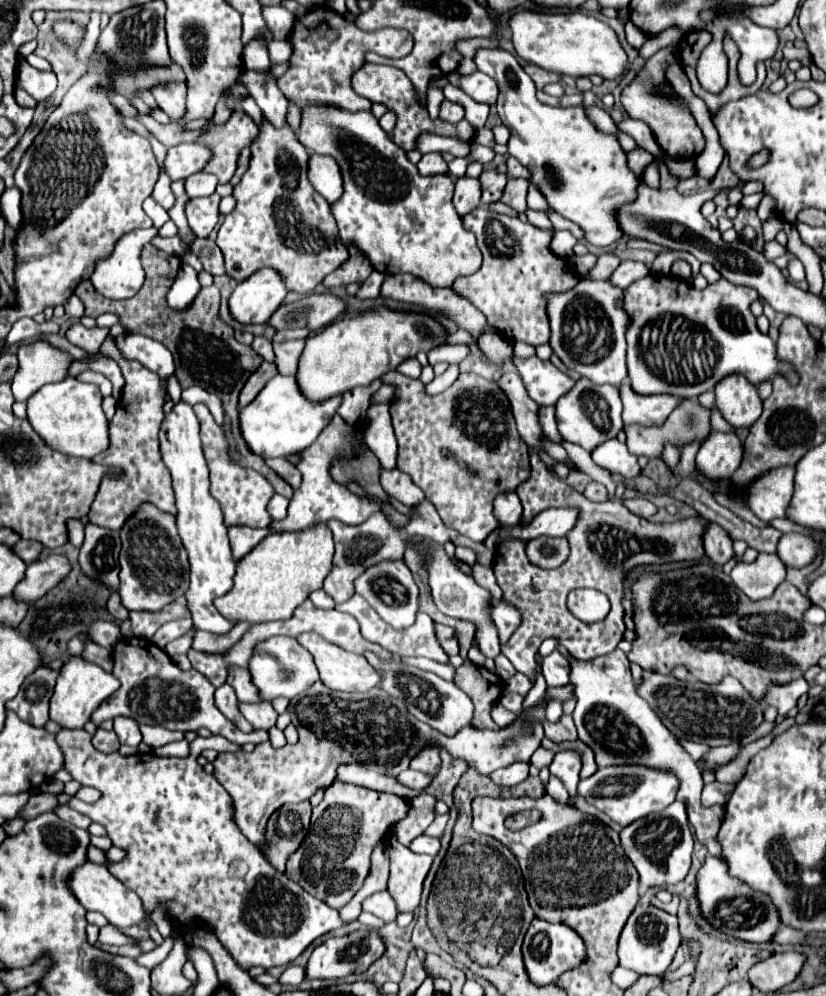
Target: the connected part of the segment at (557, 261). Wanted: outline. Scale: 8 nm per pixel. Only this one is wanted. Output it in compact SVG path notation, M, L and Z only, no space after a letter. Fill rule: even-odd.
M477 207L465 215L463 227L475 233L483 253L483 267L475 275L455 279L453 291L469 299L487 317L489 327L501 331L509 341L523 341L533 347L547 343L549 321L543 295L569 291L579 281L569 261L551 251L553 231L533 227L519 217L493 213L485 207Z

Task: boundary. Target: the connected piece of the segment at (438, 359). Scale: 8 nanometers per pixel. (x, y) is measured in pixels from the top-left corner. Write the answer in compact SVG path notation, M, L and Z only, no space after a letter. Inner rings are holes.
M464 344L446 345L435 348L427 353L429 365L446 362L448 364L459 363L469 354L469 347Z

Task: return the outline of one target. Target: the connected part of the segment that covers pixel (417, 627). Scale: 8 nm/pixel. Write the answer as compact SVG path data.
M417 613L417 619L409 629L387 631L381 643L393 655L427 657L437 663L449 663L449 657L445 655L435 633L435 621L429 619L429 615L425 613Z

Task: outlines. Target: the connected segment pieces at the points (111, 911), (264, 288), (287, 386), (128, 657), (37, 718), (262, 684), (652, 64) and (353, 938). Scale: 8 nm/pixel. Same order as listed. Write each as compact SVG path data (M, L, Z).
M91 861L83 863L81 867L77 867L71 873L69 887L73 889L75 897L79 899L79 903L87 911L99 911L99 913L103 913L107 917L107 921L111 925L119 927L119 929L133 927L133 925L139 925L139 923L143 923L143 921L149 919L149 913L145 913L145 907L141 905L139 895L135 891L129 891L129 887L125 887L117 877L113 877L105 865L95 865Z
M261 269L251 275L229 297L231 317L239 323L265 323L283 303L287 289L279 273Z
M275 375L267 383L267 387L261 389L261 393L247 407L239 411L241 435L247 447L261 459L289 457L293 453L307 449L317 439L321 429L331 421L339 403L341 403L341 397L333 397L323 403L311 403L301 395L293 375L289 377Z
M139 637L123 639L113 649L113 675L121 681L121 687L105 701L101 707L93 713L91 721L97 725L105 719L115 719L119 715L131 717L137 723L149 723L149 725L161 725L173 731L199 731L201 727L207 727L215 735L223 735L233 743L245 745L245 743L263 743L269 739L267 731L251 731L243 733L233 721L229 721L215 705L213 693L215 687L195 669L183 671L179 669L171 657L159 649L155 643Z
M39 667L25 679L21 691L15 699L7 703L7 709L15 711L25 723L33 727L43 727L49 719L49 699L53 695L57 671L51 667Z
M271 637L265 643L259 643L249 661L249 673L251 673L255 687L267 701L279 695L293 699L295 695L307 691L319 679L313 657L293 637Z
M669 45L669 47L661 49L661 51L657 51L647 61L647 65L639 71L637 79L623 91L621 101L623 101L623 107L627 109L627 113L631 115L631 119L645 121L651 127L651 131L653 131L657 143L661 145L663 153L667 153L669 157L693 159L693 157L697 157L705 149L705 137L703 137L699 125L695 123L693 115L687 109L683 109L683 107L675 105L675 103L655 95L655 85L667 81L665 79L665 65L669 61L677 61L677 45Z
M361 929L347 937L327 939L321 945L317 945L309 957L305 977L307 979L343 979L347 975L359 975L381 955L383 955L383 943L381 943L379 935L375 931Z

